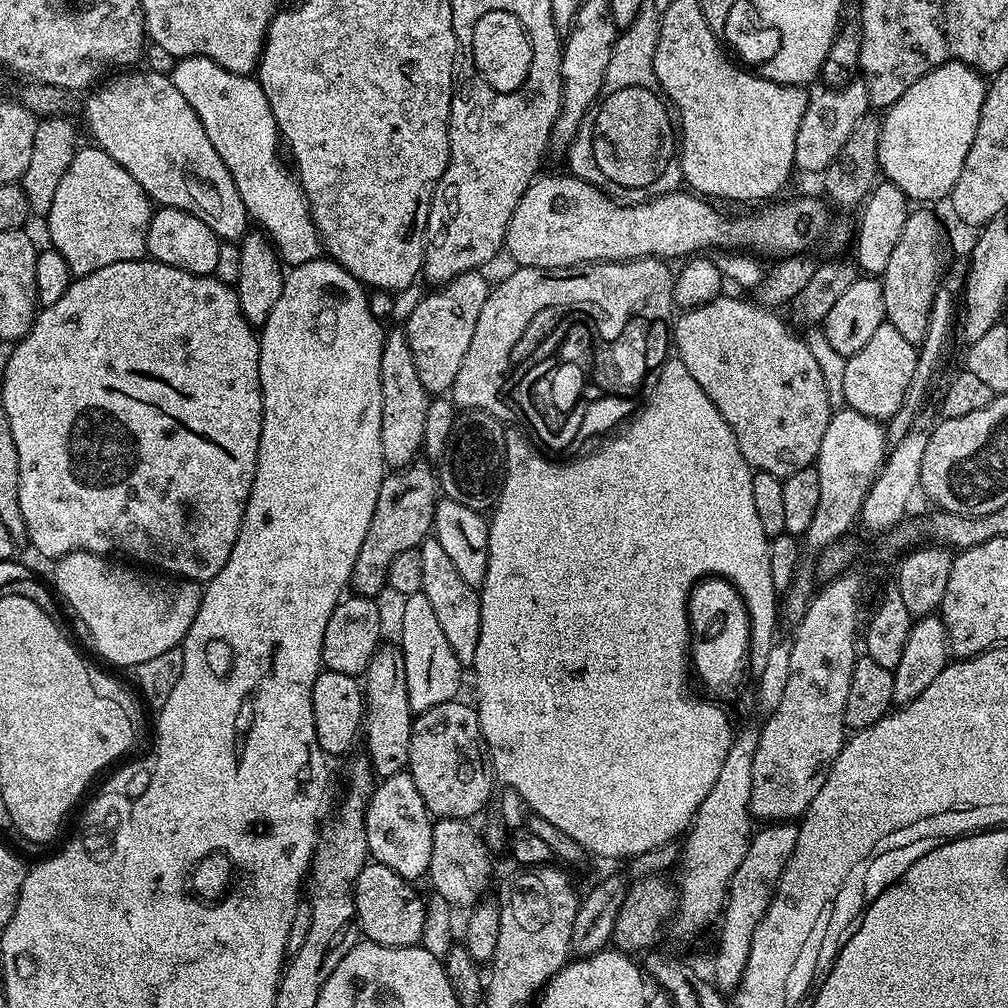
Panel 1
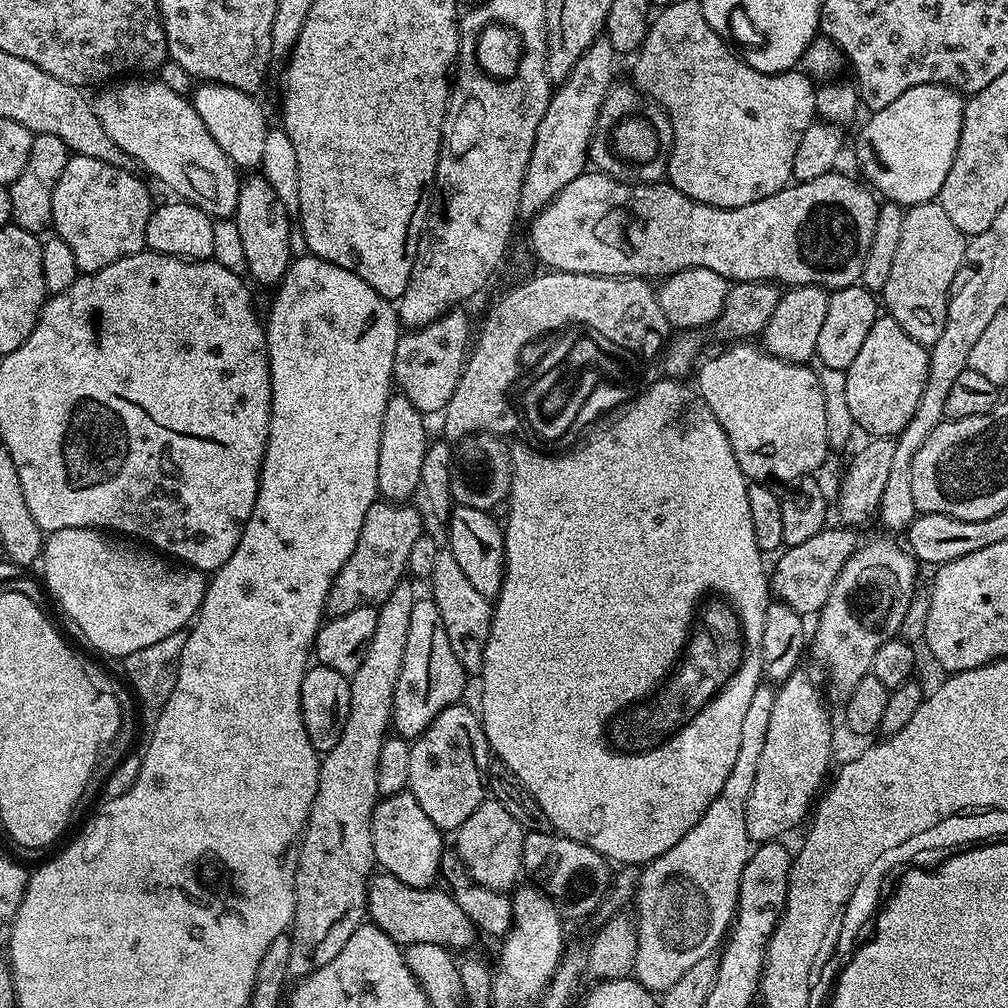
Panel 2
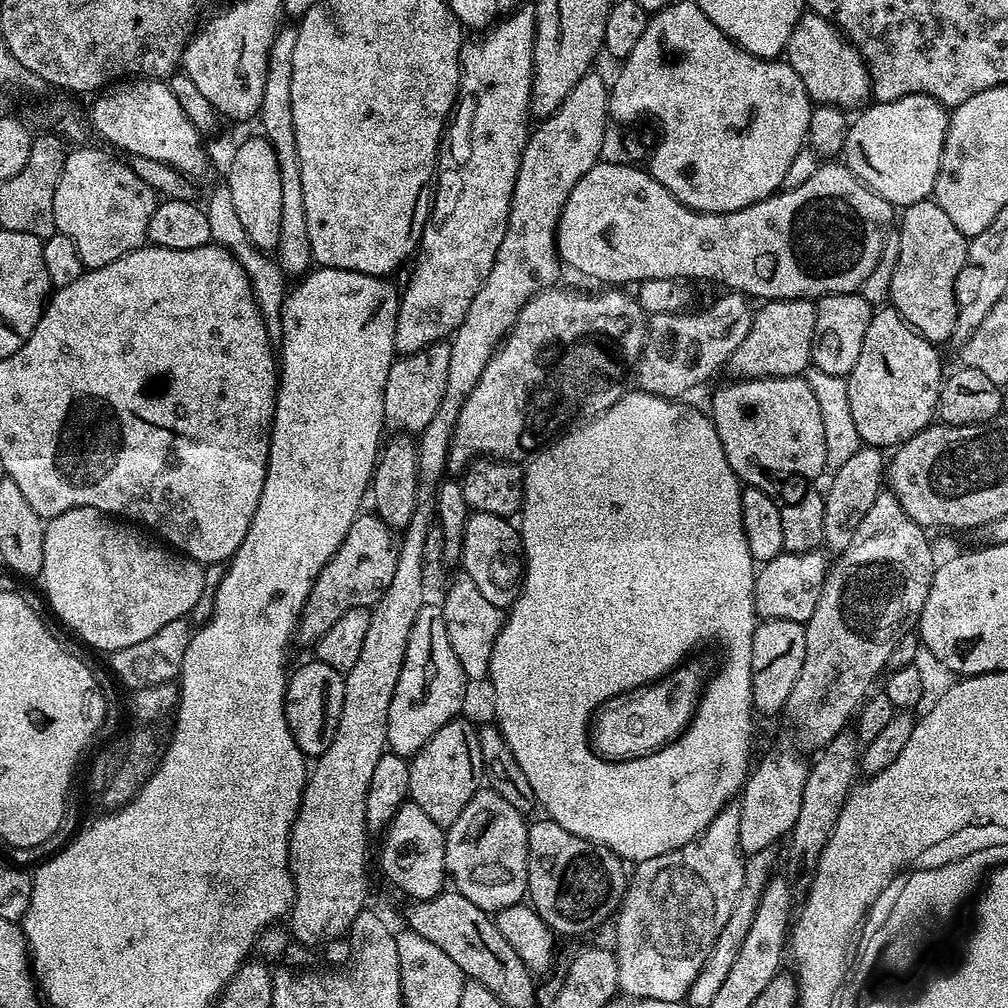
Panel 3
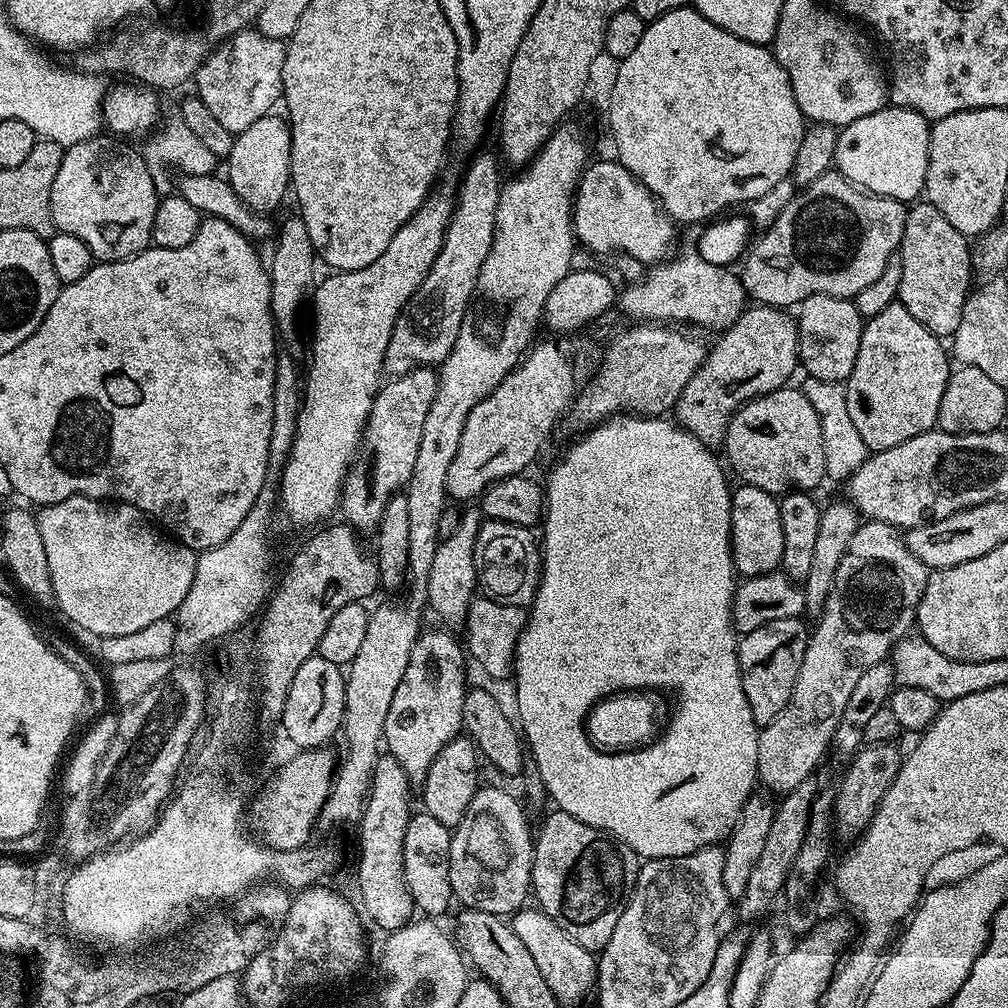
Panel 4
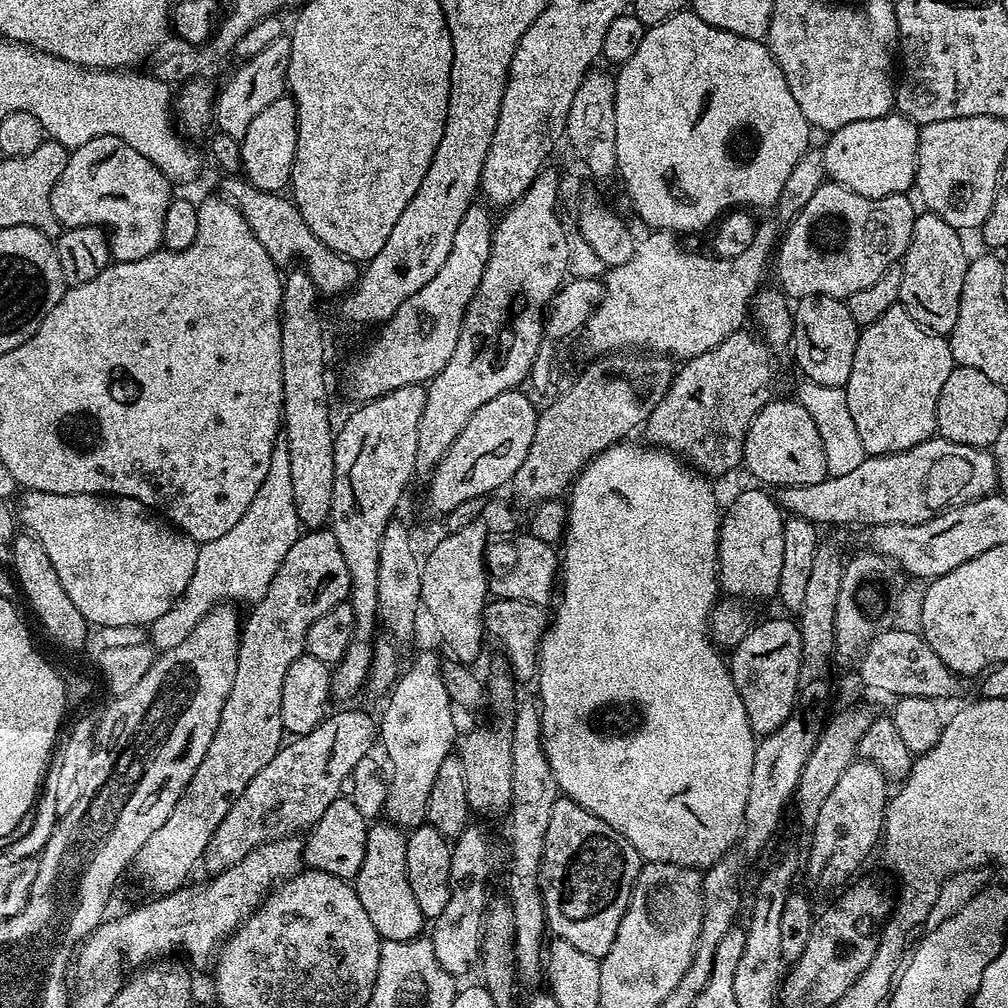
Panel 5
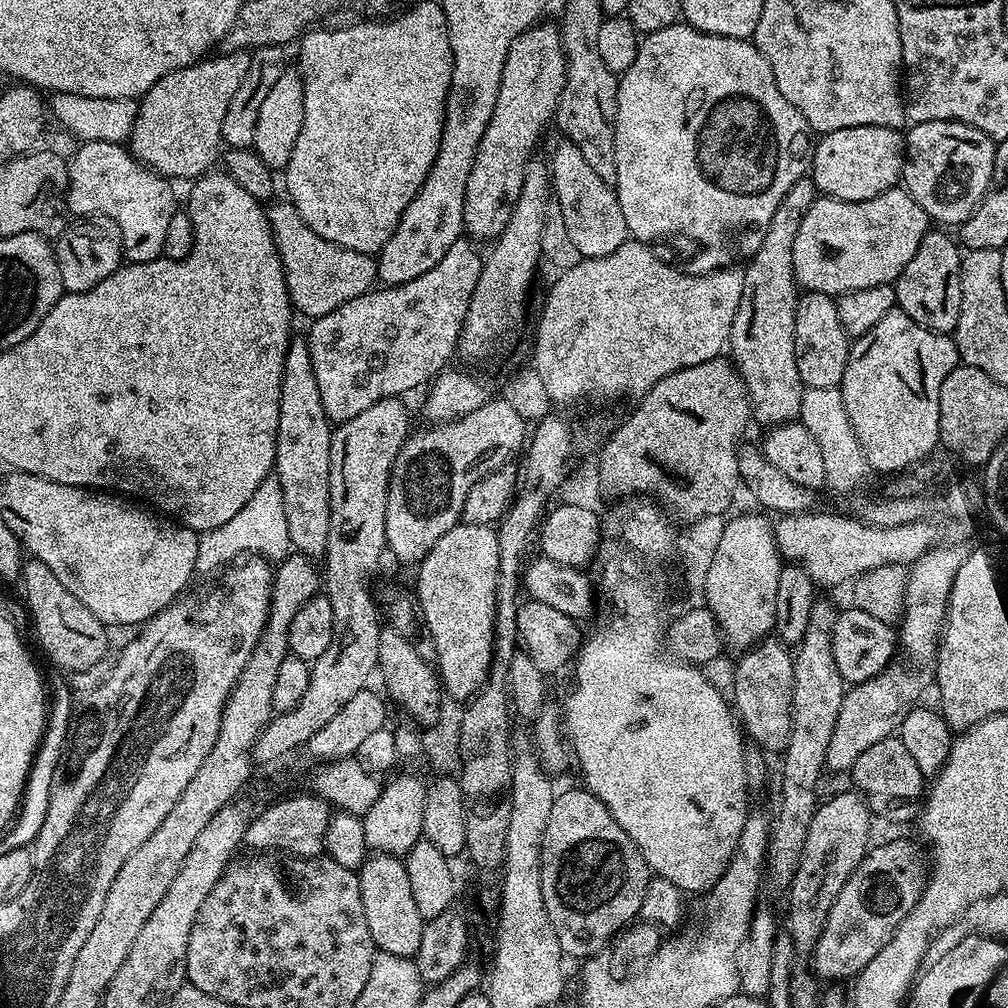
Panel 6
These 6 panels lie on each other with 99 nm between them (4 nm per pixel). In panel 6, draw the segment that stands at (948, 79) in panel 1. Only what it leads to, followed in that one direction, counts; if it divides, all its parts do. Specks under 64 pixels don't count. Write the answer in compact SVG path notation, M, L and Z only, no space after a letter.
M850 126L823 133L815 141L810 179L820 196L862 202L897 187L904 171L904 136L886 126Z

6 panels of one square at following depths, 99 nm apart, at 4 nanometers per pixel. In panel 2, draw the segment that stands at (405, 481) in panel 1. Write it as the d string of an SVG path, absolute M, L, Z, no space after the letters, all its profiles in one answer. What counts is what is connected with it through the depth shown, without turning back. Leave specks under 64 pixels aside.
M383 498L377 499L375 504L366 510L366 518L362 518L362 530L358 534L358 542L350 554L350 558L338 570L338 574L332 580L332 585L328 591L326 601L326 612L329 617L350 614L350 610L359 608L371 608L379 606L405 579L410 550L413 549L414 542L417 542L421 533L425 531L424 520L420 517L420 512L408 502L392 503Z

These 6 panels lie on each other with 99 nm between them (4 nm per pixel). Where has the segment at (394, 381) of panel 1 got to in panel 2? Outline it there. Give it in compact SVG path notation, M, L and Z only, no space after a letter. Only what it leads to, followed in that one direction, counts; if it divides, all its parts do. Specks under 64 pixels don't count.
M403 394L389 395L382 434L378 446L378 493L389 502L408 502L421 491L422 462L430 447L428 432L424 429L425 413L418 411Z

